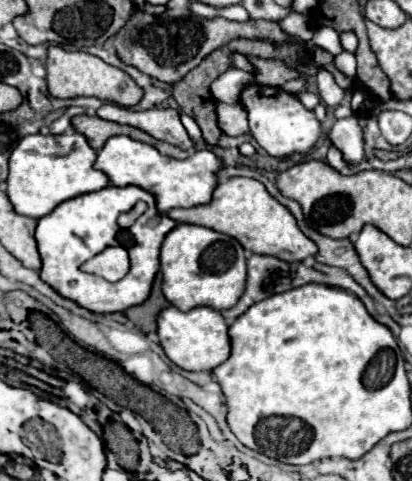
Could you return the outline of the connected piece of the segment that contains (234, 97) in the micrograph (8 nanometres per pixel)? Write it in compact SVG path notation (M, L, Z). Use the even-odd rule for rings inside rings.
M232 68L230 72L224 72L222 76L218 76L210 90L212 90L212 96L220 102L226 102L226 104L238 104L240 102L240 94L246 86L250 86L254 82L254 74L248 74L248 72L242 72L238 68Z

